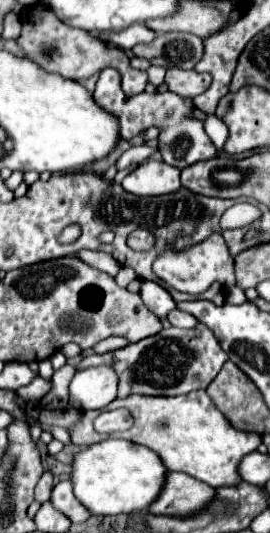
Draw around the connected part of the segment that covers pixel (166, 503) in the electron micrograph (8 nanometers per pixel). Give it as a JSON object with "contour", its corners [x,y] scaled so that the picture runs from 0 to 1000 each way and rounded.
{"contour":[[[633,884],[596,932],[581,932],[581,940],[552,951],[552,962],[626,970],[700,970],[715,962],[730,966],[796,936],[796,925],[804,921],[752,902],[685,887]]]}

